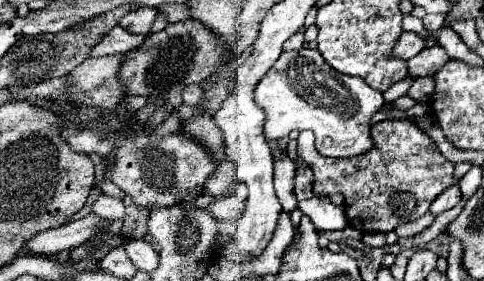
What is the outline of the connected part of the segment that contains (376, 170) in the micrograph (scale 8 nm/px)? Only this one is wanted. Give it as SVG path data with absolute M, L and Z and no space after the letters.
M383 120L371 128L373 148L353 158L321 156L313 148L311 132L301 132L297 142L299 158L311 166L315 196L341 192L345 198L347 222L363 232L389 232L397 224L421 218L429 204L449 186L455 186L455 166L435 146L435 142L407 120Z

